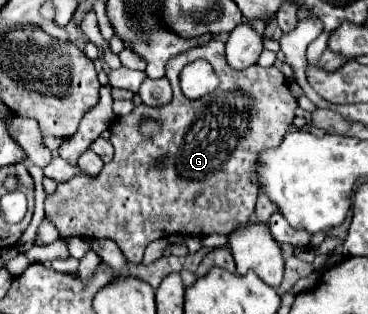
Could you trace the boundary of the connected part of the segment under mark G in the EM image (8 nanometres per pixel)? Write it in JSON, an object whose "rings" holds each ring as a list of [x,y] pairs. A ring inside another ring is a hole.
{"rings":[[[213,38],[205,46],[173,56],[165,70],[165,76],[173,88],[173,100],[161,108],[139,104],[131,114],[115,118],[109,138],[115,148],[115,158],[103,166],[99,176],[91,178],[79,174],[67,182],[57,184],[57,190],[45,198],[45,218],[59,230],[61,238],[109,238],[117,242],[129,262],[137,264],[141,262],[147,244],[157,238],[167,238],[171,234],[231,234],[237,224],[245,224],[251,218],[259,194],[257,184],[253,184],[253,168],[257,168],[255,158],[265,148],[275,148],[295,118],[297,102],[287,88],[285,76],[277,68],[261,68],[259,64],[253,64],[241,72],[229,68],[225,62],[223,42],[219,38]],[[197,58],[211,62],[221,84],[213,94],[201,100],[189,100],[179,88],[179,72],[187,62]],[[141,116],[159,120],[163,126],[161,134],[155,138],[141,138],[137,130]]]}

